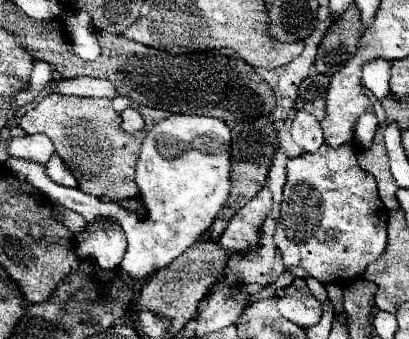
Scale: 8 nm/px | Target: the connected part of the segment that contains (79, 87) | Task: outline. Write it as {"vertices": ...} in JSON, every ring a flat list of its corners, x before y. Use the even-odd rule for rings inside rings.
{"vertices":[[78,76,70,80,54,82,54,92,74,94,74,96,96,96,96,98,114,98,116,90,108,80,98,80,90,76]]}

